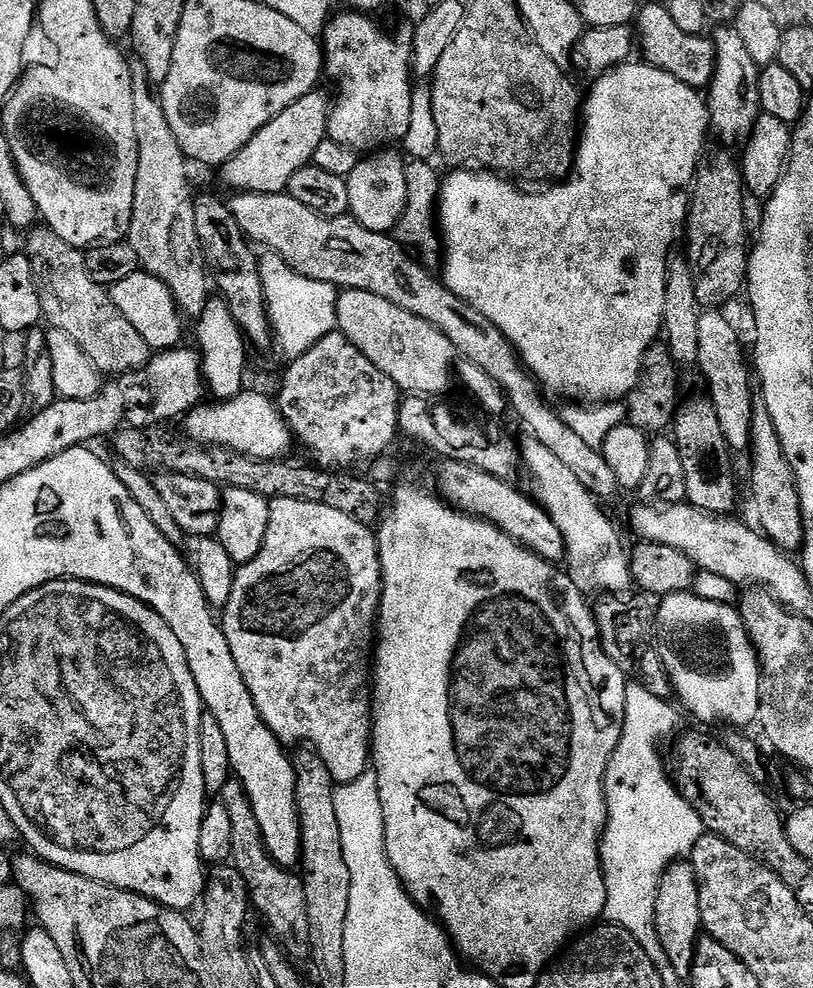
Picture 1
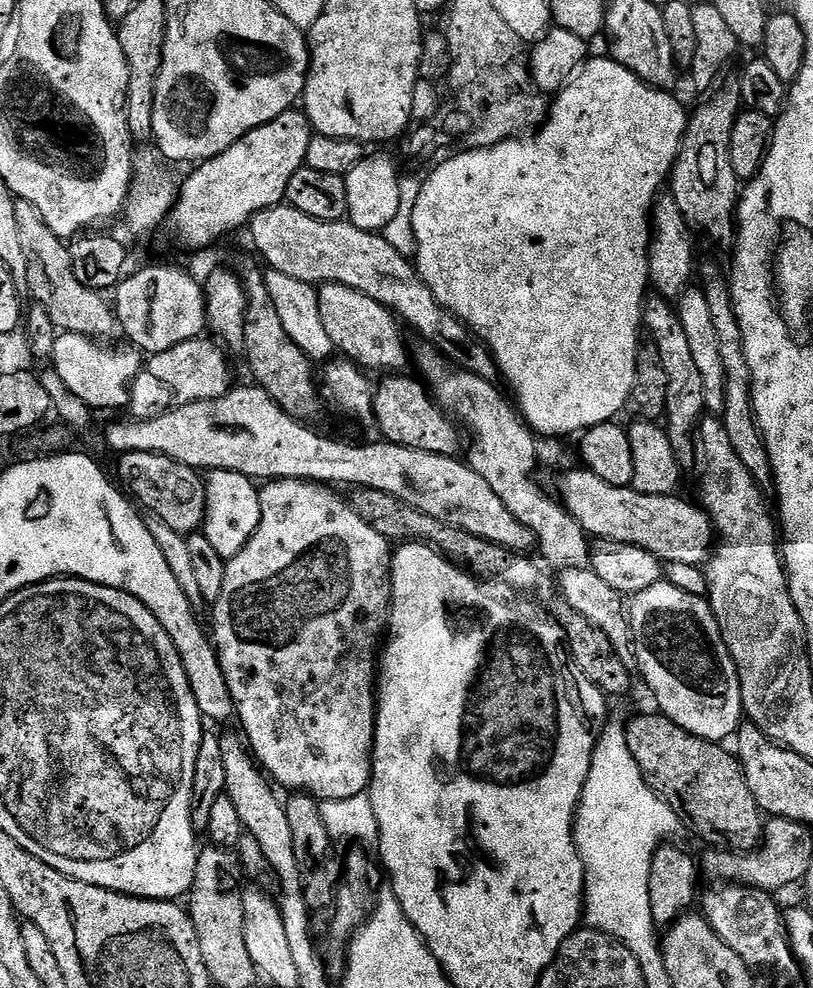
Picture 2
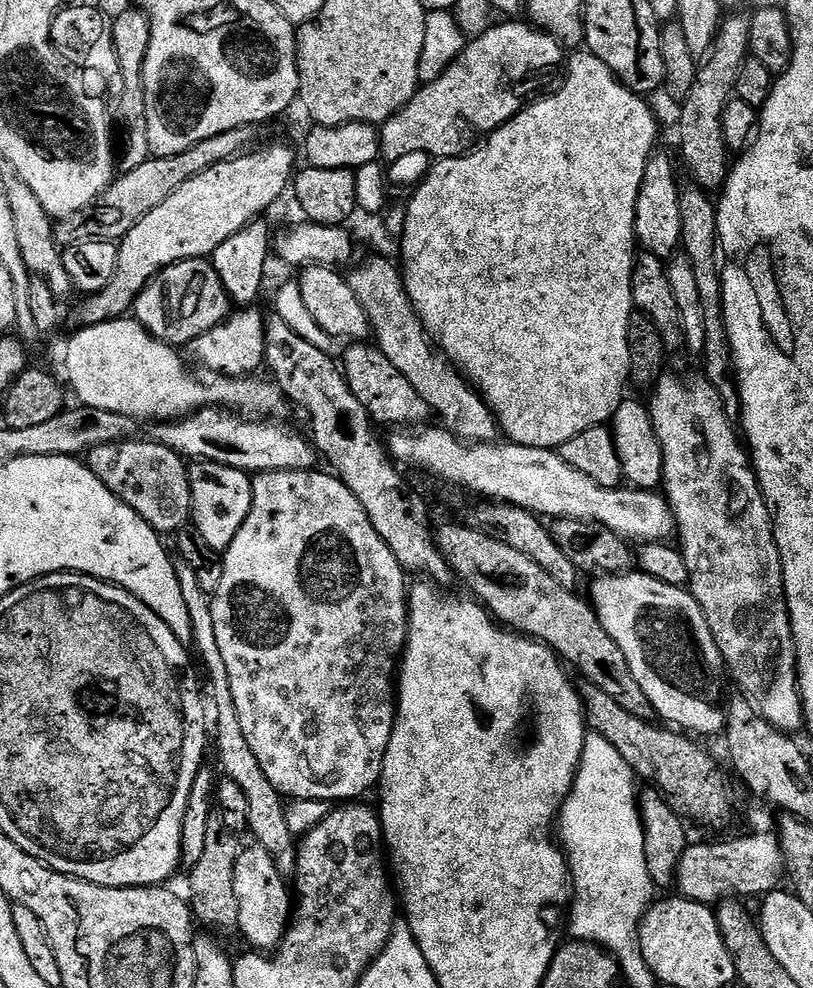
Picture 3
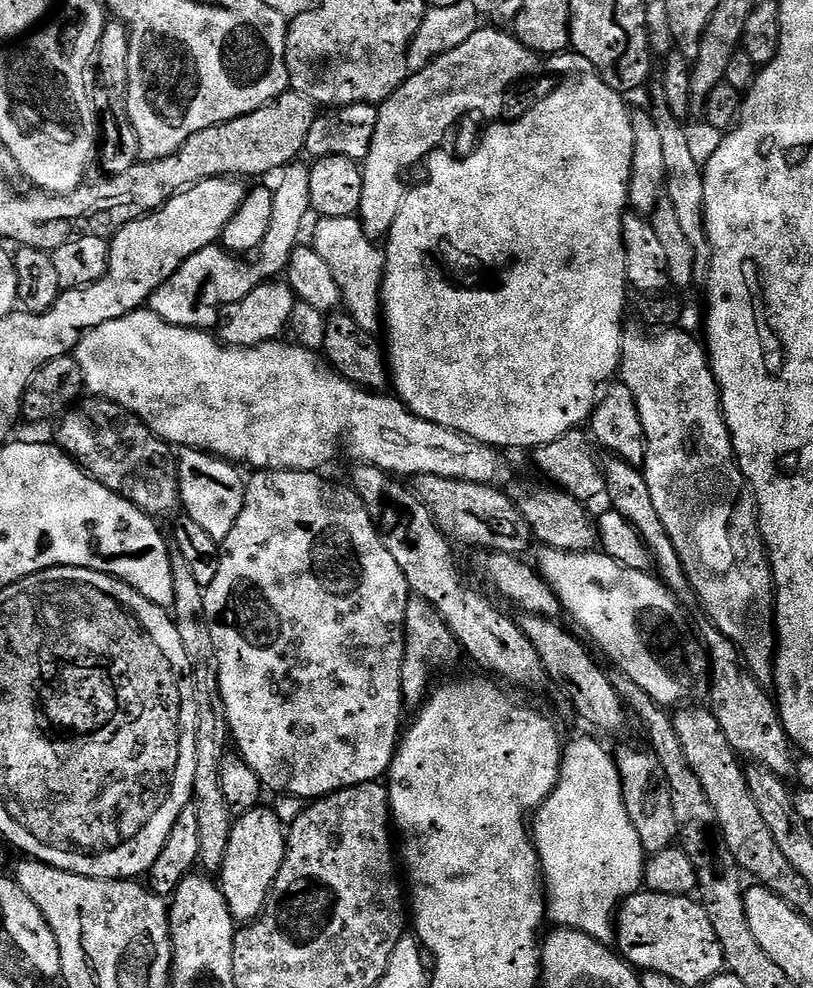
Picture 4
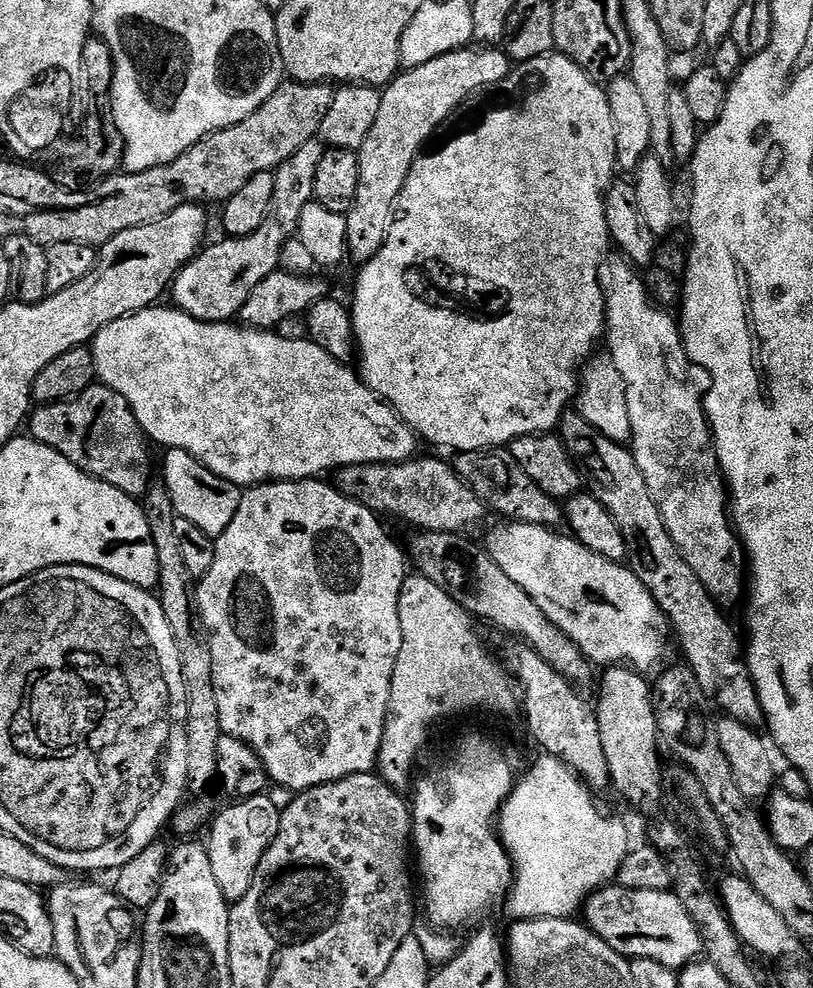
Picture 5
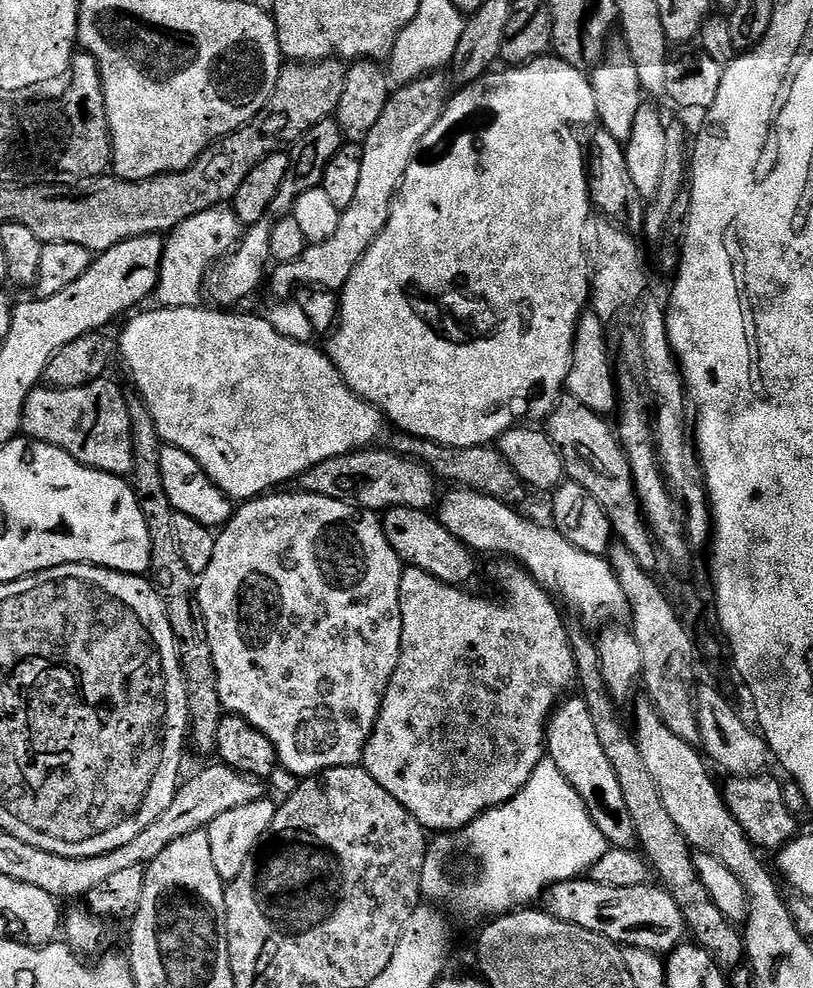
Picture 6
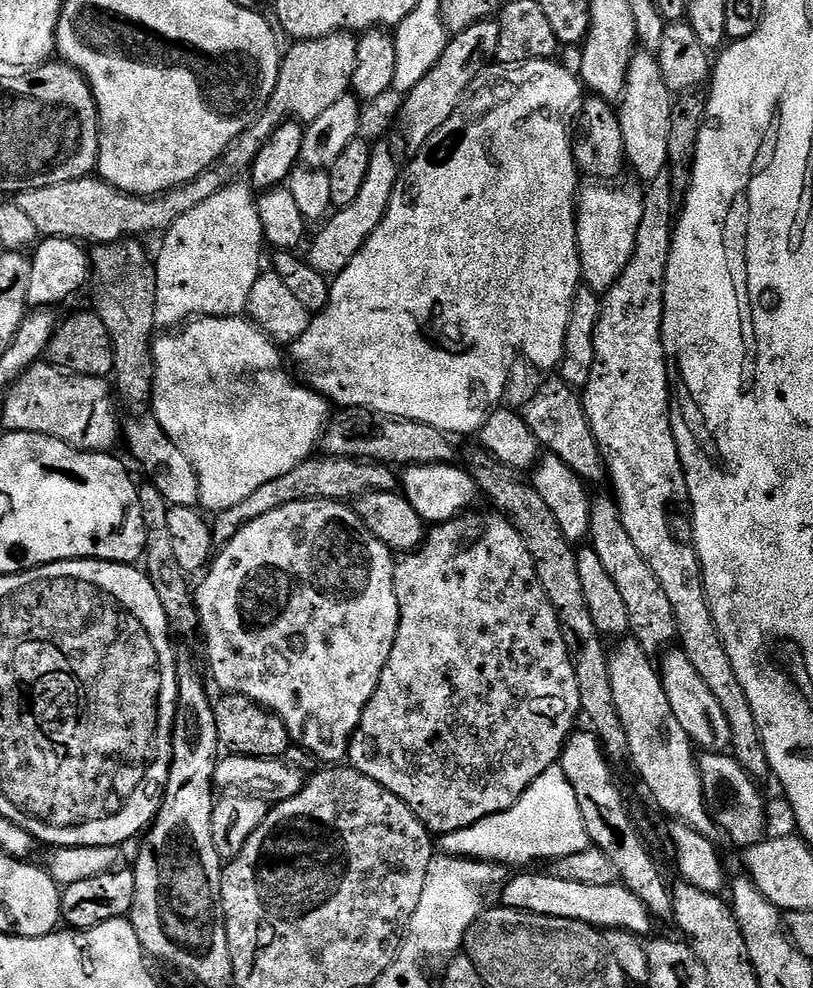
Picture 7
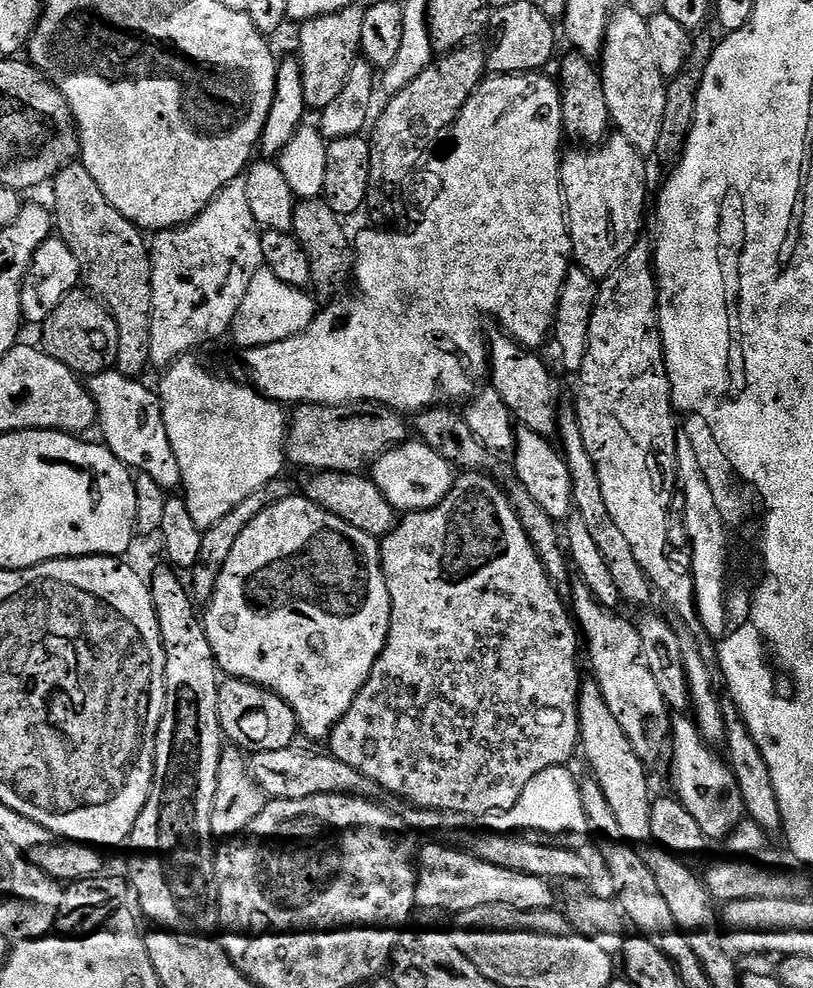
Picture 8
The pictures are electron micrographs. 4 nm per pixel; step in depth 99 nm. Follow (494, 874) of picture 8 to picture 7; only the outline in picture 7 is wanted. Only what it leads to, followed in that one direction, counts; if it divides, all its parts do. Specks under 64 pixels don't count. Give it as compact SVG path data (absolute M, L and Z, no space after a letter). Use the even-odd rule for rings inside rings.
M534 870L517 871L517 876L505 886L503 907L550 918L577 920L591 924L597 930L633 932L641 938L647 937L647 932L654 925L652 912L642 902L642 898L619 882L610 886L585 886L582 882L566 882L566 878L558 878L547 871L530 871Z

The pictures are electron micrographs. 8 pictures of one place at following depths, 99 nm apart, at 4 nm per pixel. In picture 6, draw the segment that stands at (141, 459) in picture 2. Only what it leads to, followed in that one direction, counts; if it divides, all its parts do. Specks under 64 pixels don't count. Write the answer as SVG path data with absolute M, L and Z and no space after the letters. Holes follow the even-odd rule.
M101 378L77 388L54 388L51 386L33 388L32 393L26 398L24 416L20 420L23 435L30 440L58 446L62 450L66 450L66 454L70 454L70 458L74 458L94 470L127 477L134 466L134 442L128 413L129 397L124 396L123 390L114 381L108 379Z

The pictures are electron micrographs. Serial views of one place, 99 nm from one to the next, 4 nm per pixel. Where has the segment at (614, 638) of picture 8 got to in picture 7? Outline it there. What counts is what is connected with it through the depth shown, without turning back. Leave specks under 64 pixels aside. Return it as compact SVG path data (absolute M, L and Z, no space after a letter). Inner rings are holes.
M624 638L619 641L616 649L611 649L608 657L610 685L614 694L614 704L618 710L618 718L621 719L621 726L625 728L626 738L629 739L630 764L636 767L642 783L648 787L652 800L665 812L672 816L673 821L690 826L698 830L706 839L715 841L718 836L718 829L712 813L708 810L708 803L704 800L704 779L700 777L700 765L697 753L691 738L682 730L674 712L667 701L666 692L663 689L663 682L655 663L651 664L649 653L642 650L640 643L635 638Z

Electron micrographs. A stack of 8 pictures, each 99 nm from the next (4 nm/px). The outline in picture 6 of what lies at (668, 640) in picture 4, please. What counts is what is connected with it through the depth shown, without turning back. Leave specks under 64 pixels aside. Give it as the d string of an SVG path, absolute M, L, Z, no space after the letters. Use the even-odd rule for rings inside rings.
M456 488L448 490L445 496L443 493L438 504L438 519L442 526L446 526L446 530L450 530L450 534L454 534L454 538L458 538L467 548L471 548L473 553L489 552L492 556L504 556L500 558L507 558L509 561L519 564L565 609L568 607L574 615L581 616L585 620L585 622L583 621L585 625L604 626L615 621L612 620L615 616L623 617L625 615L624 595L621 587L618 586L612 565L605 557L586 554L574 546L570 546L570 542L566 542L566 538L562 538L562 534L558 534L555 528L551 526L543 528L542 525L535 524L534 521L527 520L524 516L519 516L516 511L517 509L513 505L504 504L501 500L495 500L481 492L471 492L468 488Z

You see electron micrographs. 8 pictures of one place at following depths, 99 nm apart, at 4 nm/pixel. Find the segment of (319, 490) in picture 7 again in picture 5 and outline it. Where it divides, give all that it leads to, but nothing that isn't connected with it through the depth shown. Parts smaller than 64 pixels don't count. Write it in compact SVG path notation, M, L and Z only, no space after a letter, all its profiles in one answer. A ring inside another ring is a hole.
M420 454L413 459L403 460L401 464L351 464L339 469L335 476L334 484L341 494L366 505L371 512L383 514L385 517L397 516L398 519L413 524L413 529L416 530L464 534L469 531L467 528L482 523L484 512L486 513L486 505L476 497L474 490L470 490L470 486L462 482L462 478L458 478L455 467L449 461L447 464L436 456Z

